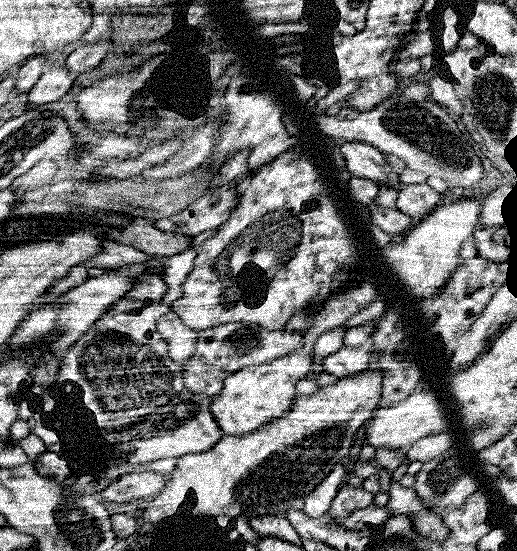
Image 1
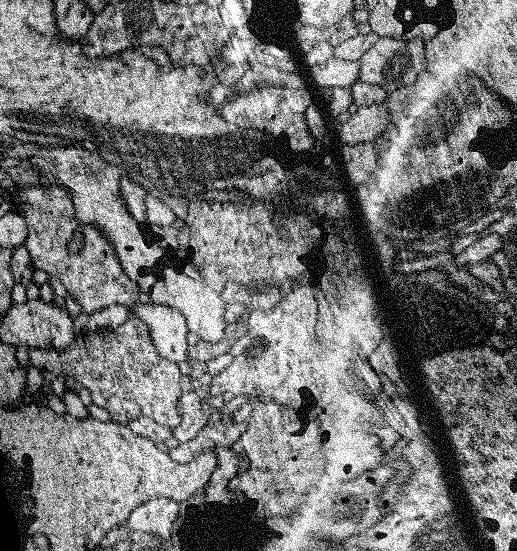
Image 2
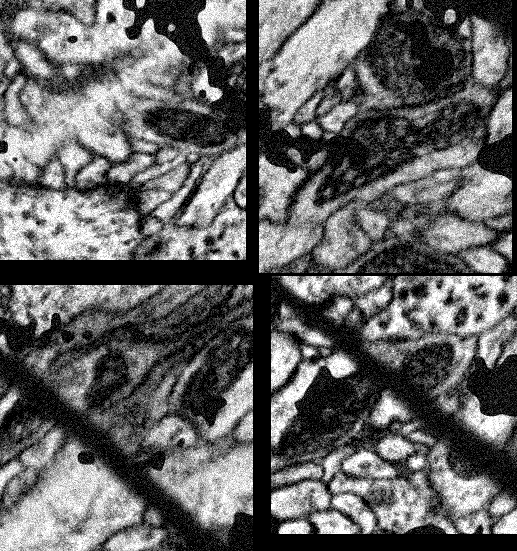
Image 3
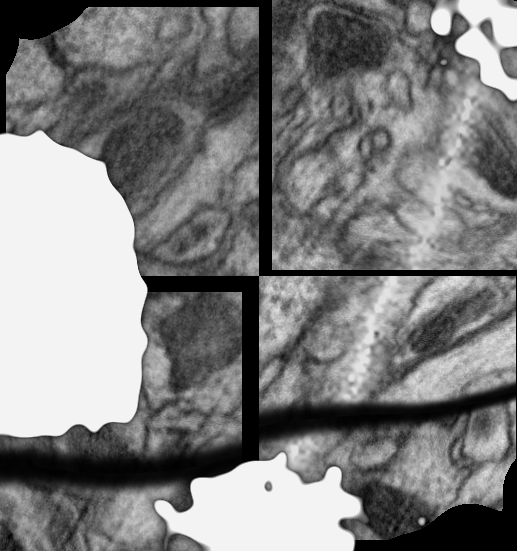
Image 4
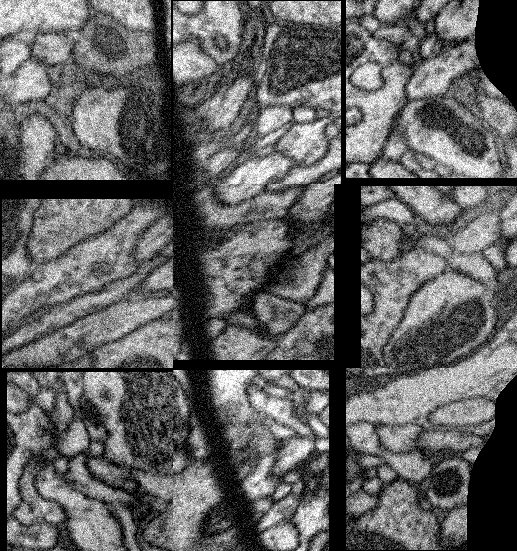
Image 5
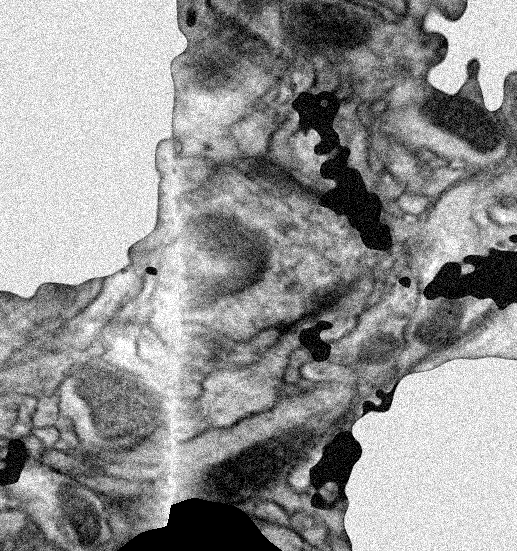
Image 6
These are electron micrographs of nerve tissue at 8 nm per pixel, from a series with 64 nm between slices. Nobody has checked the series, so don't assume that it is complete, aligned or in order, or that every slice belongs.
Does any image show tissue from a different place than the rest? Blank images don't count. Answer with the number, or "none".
2

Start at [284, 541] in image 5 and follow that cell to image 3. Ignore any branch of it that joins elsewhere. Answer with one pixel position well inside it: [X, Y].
[351, 504]

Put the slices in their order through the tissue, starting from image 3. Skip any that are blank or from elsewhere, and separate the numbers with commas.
3, 1, 6, 4, 5

